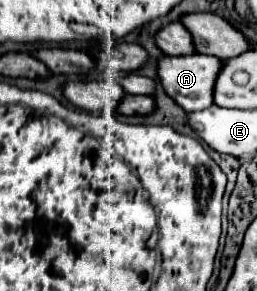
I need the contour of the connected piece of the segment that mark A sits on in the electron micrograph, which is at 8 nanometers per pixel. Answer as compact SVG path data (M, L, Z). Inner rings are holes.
M195 53L193 57L163 57L159 61L159 77L161 85L167 91L167 95L179 103L187 113L203 111L213 105L213 91L215 91L215 81L223 69L223 61L211 55L201 55Z

